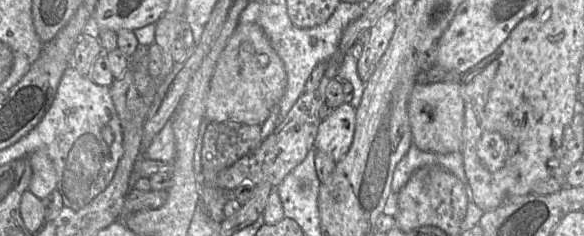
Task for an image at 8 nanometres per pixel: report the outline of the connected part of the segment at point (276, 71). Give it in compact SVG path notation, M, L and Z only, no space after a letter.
M239 22L222 51L211 77L206 100L205 120L210 122L235 120L262 125L269 117L273 106L283 96L286 84L287 75L284 64L263 29L256 23Z

